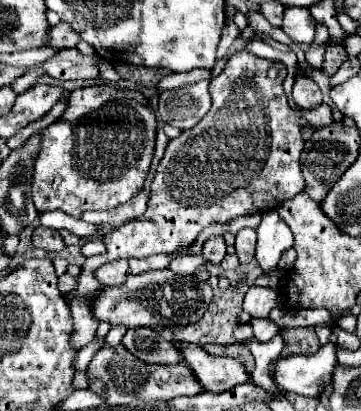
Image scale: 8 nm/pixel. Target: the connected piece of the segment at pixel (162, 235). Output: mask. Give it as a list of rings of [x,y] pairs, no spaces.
[[[242,50],[228,58],[220,76],[210,80],[212,108],[204,120],[196,124],[196,128],[190,128],[170,140],[152,182],[146,214],[122,224],[114,232],[108,232],[104,236],[104,244],[108,248],[106,254],[92,256],[82,266],[82,274],[74,288],[78,292],[76,304],[70,304],[70,344],[74,350],[92,342],[98,328],[96,320],[92,320],[92,314],[88,312],[92,292],[104,288],[94,278],[94,270],[98,266],[120,258],[148,258],[162,252],[172,254],[180,248],[188,248],[208,224],[228,222],[244,214],[276,210],[284,200],[290,200],[304,190],[300,170],[304,140],[300,124],[322,128],[332,124],[334,118],[326,104],[310,114],[292,110],[282,88],[286,76],[287,69],[281,62]]]

